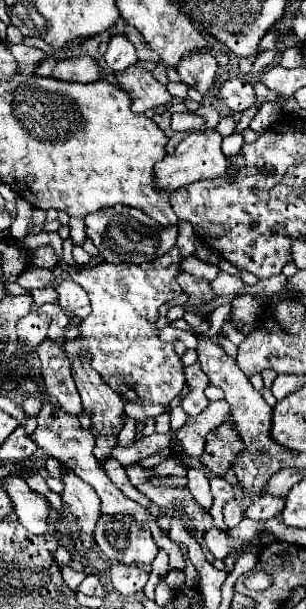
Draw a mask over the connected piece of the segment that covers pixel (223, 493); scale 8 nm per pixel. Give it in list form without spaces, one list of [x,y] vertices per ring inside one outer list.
[[[217,476],[217,478],[211,478],[211,494],[213,494],[213,506],[211,506],[209,514],[213,516],[213,522],[215,522],[215,526],[219,530],[227,530],[221,512],[223,512],[225,504],[235,498],[235,492],[233,492],[231,484],[223,476]]]

